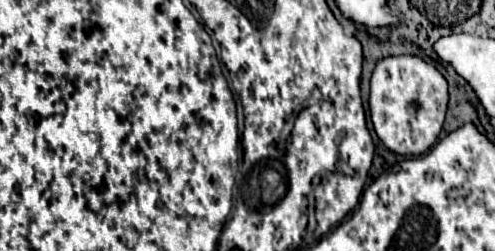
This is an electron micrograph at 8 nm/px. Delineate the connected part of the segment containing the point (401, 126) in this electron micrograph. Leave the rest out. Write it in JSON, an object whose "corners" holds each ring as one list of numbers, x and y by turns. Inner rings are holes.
{"corners":[[392,56,376,64,370,78,368,104,374,130,382,144,400,156,420,156,438,140,438,134,443,129,448,106,448,84,444,76,422,58]]}

